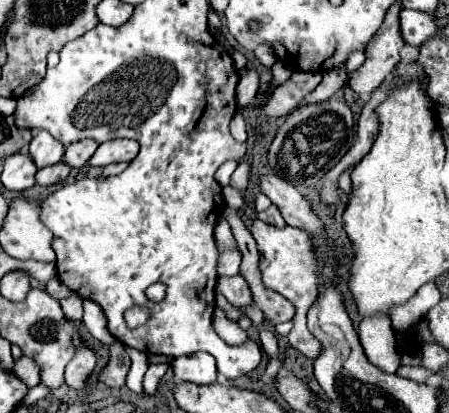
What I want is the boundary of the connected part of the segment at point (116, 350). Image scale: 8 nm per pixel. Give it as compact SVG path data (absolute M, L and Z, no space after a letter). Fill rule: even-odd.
M115 341L109 345L109 361L107 365L101 369L99 373L99 383L111 387L111 389L119 389L125 385L125 377L129 371L129 355L125 353L125 345Z

